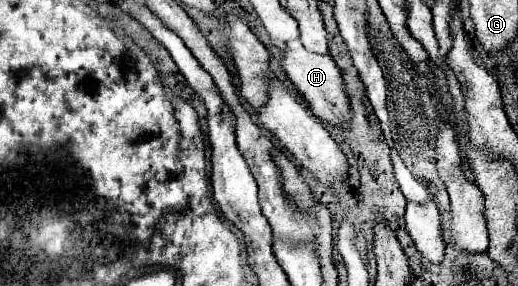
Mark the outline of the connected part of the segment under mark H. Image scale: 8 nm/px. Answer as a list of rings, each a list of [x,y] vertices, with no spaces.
[[[290,41],[288,51],[284,51],[282,69],[288,75],[288,79],[296,85],[296,89],[306,97],[306,101],[310,103],[316,117],[320,117],[322,121],[326,121],[334,127],[342,127],[344,123],[350,121],[352,113],[350,113],[350,99],[344,89],[344,79],[342,79],[340,69],[328,55],[310,53],[304,49],[304,45],[300,41]]]

